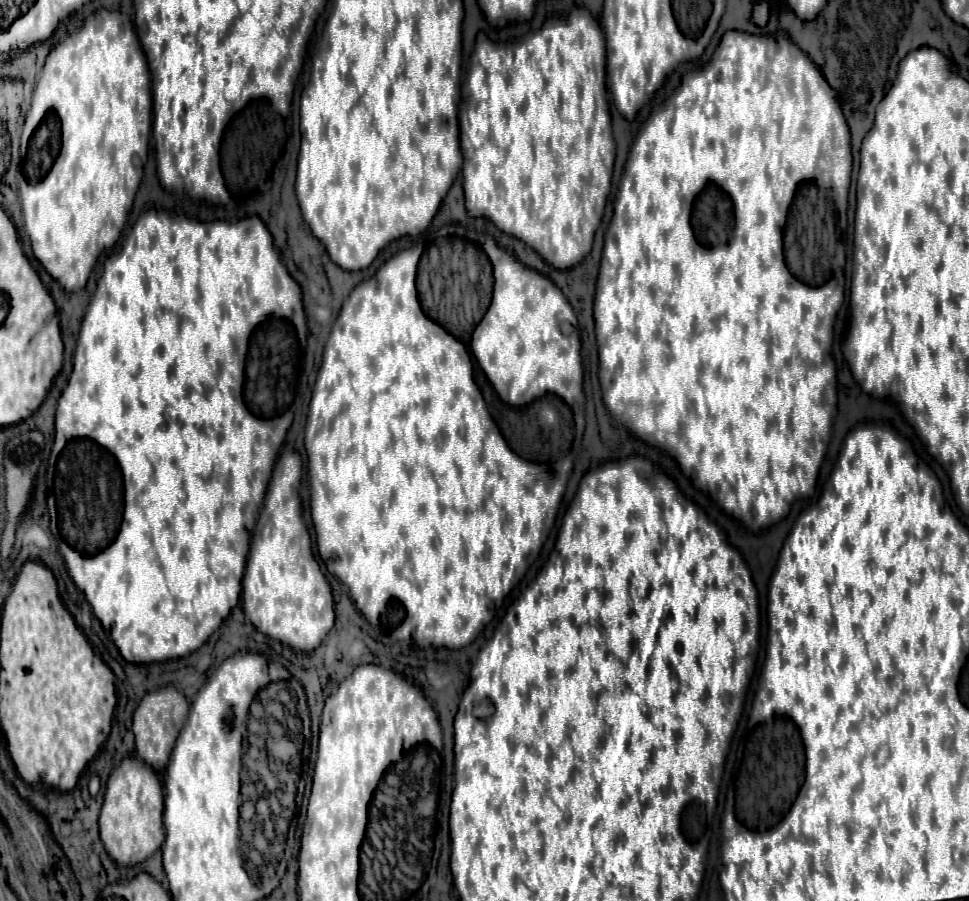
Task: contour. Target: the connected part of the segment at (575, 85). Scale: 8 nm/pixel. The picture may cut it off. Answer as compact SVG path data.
M574 8L566 20L560 20L560 18L548 20L542 26L542 30L530 32L519 41L513 41L510 44L492 44L484 34L480 34L476 40L476 50L470 60L468 80L462 88L462 102L460 102L458 116L460 116L460 148L464 156L462 186L464 186L464 200L466 200L468 216L484 216L486 220L494 222L498 230L522 240L530 250L534 250L540 258L544 258L548 266L554 266L556 270L568 270L580 264L592 250L592 238L604 214L606 196L610 192L610 180L612 180L614 150L616 150L612 132L610 132L604 36L602 36L600 24L590 16L588 10Z

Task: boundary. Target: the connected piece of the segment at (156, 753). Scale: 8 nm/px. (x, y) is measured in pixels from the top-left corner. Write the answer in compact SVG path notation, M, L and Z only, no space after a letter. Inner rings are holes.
M166 686L158 692L146 694L144 700L140 702L140 706L134 712L134 736L136 736L136 754L138 758L154 768L156 772L162 772L170 760L176 736L180 734L184 722L188 716L188 702L184 700L184 696L174 688L174 686Z

